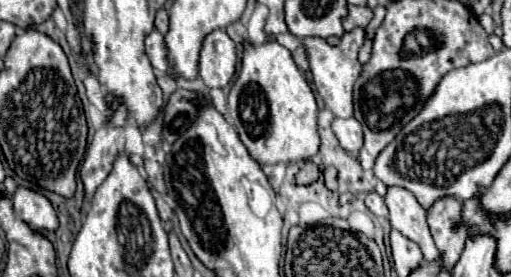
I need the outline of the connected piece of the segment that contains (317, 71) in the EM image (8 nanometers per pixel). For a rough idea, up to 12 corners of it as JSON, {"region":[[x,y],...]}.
{"region":[[364,29],[338,45],[306,37],[314,87],[338,117],[352,117]]}

